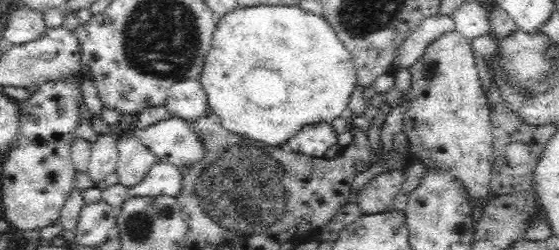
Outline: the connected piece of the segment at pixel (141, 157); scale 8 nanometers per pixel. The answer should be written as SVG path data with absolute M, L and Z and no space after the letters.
M121 137L119 143L120 159L116 170L118 183L129 189L155 165L155 157L137 143L137 139Z

